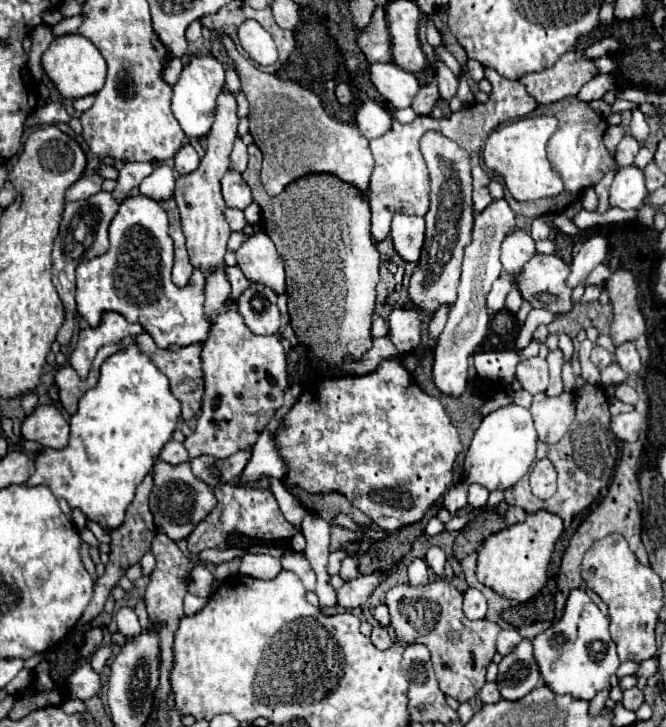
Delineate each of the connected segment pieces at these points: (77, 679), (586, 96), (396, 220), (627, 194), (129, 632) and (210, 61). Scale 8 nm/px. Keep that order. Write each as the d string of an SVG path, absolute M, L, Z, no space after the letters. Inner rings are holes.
M83 664L83 666L71 676L67 686L69 686L69 696L71 696L71 698L79 698L79 700L89 700L89 698L97 696L99 690L101 690L99 674L95 674L89 664Z
M597 74L595 78L591 78L579 92L579 100L583 102L593 102L593 100L601 100L605 92L613 90L613 78L609 74Z
M395 212L391 224L391 238L393 238L395 252L405 262L417 262L425 238L425 218L407 216L405 212Z
M637 166L619 168L611 184L611 196L609 196L611 208L637 210L643 206L645 196L647 196L647 188L645 188L643 170L639 170Z
M121 608L121 610L117 612L117 624L119 624L119 632L121 632L125 638L135 636L135 634L141 632L139 620L137 620L137 616L135 616L135 612L133 612L131 608Z
M199 56L191 58L191 62L183 68L179 82L173 86L173 116L177 118L179 126L189 138L203 138L209 134L215 114L215 98L223 90L225 84L225 68L213 56Z

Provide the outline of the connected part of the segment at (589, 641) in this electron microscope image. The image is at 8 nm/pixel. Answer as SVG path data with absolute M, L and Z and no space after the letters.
M583 588L569 592L561 620L537 634L533 646L545 684L555 694L571 694L573 698L591 700L599 690L609 686L609 676L615 674L621 664L609 636L609 620Z

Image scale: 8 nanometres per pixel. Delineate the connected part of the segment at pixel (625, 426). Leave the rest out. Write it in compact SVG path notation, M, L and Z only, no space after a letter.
M637 410L611 418L611 430L621 440L635 442L639 436L639 428L641 428L641 416Z

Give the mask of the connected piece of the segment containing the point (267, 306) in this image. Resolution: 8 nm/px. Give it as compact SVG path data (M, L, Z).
M249 284L237 300L239 314L253 334L275 334L279 330L277 294L265 284Z

